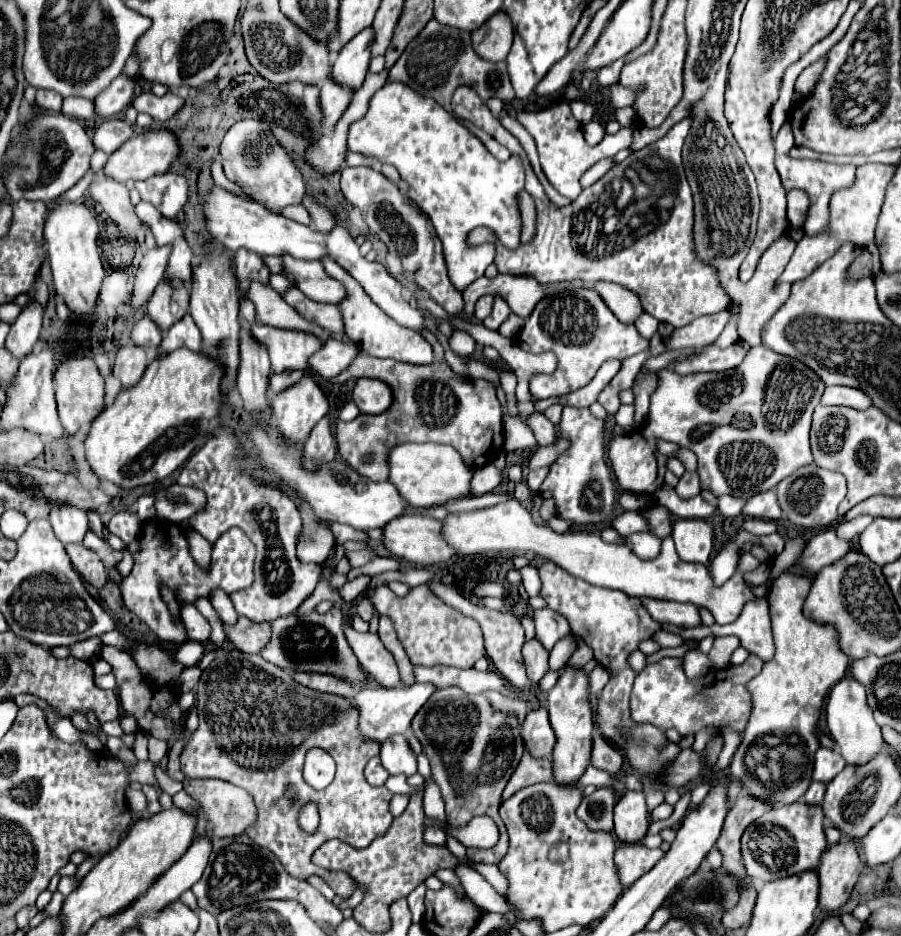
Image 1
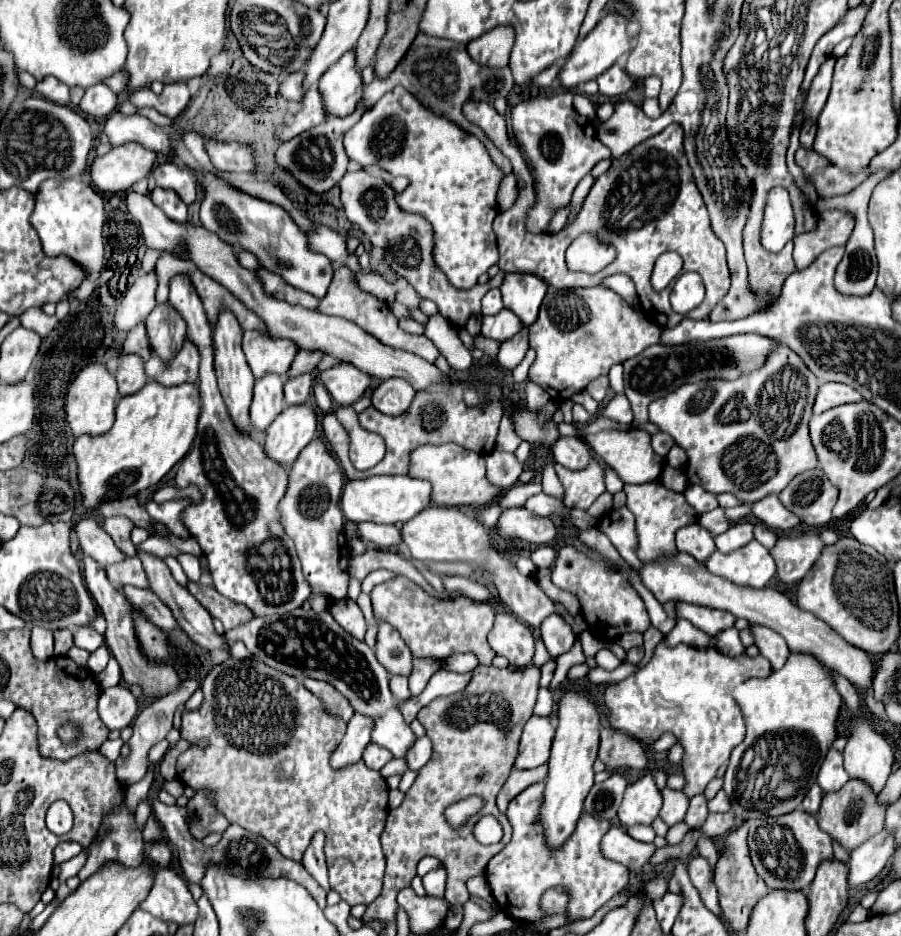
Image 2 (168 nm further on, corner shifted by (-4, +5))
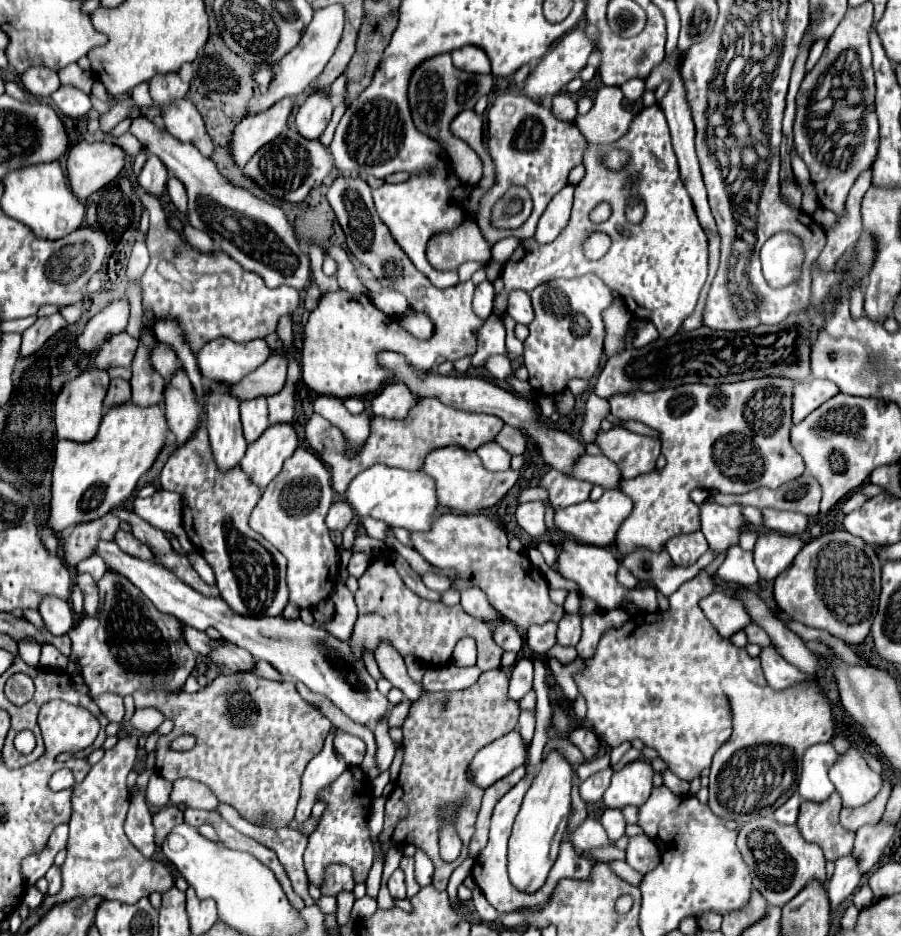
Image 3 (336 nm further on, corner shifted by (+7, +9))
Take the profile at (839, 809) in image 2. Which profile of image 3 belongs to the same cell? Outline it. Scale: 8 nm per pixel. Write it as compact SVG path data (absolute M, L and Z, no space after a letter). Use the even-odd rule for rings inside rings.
M835 792L831 800L825 800L823 804L801 804L799 818L797 818L797 828L801 836L817 844L825 858L835 862L841 856L847 856L851 852L851 844L855 840L853 832L847 832L839 824L839 810L841 810L841 800L839 794Z

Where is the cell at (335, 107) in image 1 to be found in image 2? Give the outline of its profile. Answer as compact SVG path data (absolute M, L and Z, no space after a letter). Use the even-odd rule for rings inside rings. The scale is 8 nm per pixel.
M318 86L308 88L306 98L304 98L304 108L294 116L294 120L290 124L284 124L278 130L278 136L286 142L286 140L298 136L300 132L306 132L306 130L322 124L324 120L326 120L326 108L324 108L322 94L320 94Z

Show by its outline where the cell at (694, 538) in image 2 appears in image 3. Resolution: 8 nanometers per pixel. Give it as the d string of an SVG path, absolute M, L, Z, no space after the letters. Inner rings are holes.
M701 532L675 536L667 542L667 552L677 566L691 566L695 564L705 552L709 544Z

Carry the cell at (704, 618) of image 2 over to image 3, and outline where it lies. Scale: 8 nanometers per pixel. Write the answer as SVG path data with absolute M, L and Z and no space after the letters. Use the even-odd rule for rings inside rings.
M721 590L703 598L701 610L723 638L731 638L735 632L743 630L751 622L743 604L739 604L733 596L727 596Z

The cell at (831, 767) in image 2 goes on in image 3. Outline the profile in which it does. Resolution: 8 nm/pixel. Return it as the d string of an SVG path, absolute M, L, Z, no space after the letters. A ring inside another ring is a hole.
M831 742L815 744L805 750L803 766L799 776L799 796L809 802L825 802L833 792L835 786L829 780L829 768L837 762L839 754L835 752Z

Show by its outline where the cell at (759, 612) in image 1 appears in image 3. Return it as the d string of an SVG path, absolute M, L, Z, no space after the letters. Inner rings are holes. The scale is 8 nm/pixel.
M763 648L761 650L761 664L763 664L763 672L767 678L767 684L773 690L785 690L789 686L795 684L803 684L805 682L817 682L815 676L801 672L799 668L795 668L793 664L789 664L785 658L781 658L779 654L775 654L775 648Z

